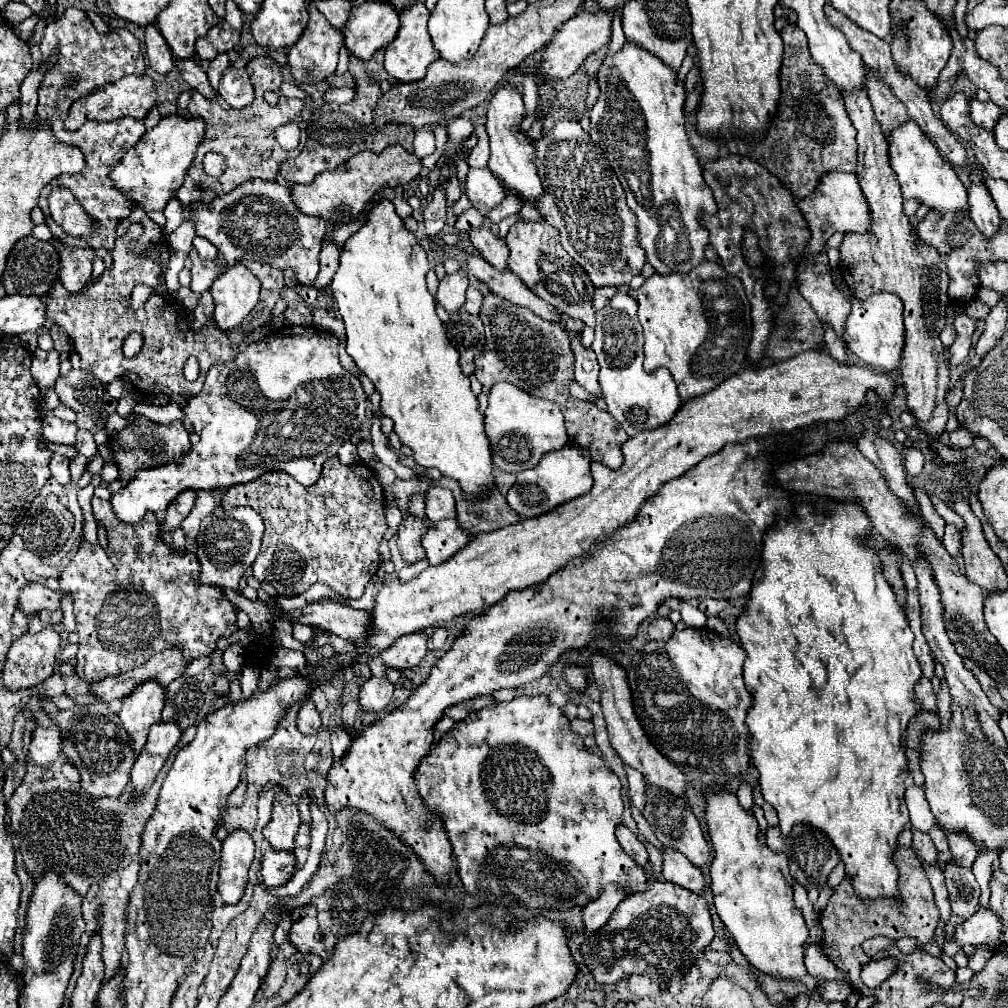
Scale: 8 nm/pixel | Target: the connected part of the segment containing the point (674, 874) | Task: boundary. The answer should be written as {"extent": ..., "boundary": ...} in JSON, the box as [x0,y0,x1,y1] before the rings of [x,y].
{"extent":[663,846,703,894],"boundary":[[[663,846],[663,878],[695,894],[703,894],[703,874],[681,852]]]}

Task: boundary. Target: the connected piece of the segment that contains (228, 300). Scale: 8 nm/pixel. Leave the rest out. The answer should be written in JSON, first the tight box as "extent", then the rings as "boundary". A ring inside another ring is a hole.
{"extent":[211,264,259,330],"boundary":[[[243,264],[231,266],[223,276],[219,276],[211,294],[215,300],[215,322],[221,330],[231,330],[239,326],[247,314],[259,302],[259,280]]]}

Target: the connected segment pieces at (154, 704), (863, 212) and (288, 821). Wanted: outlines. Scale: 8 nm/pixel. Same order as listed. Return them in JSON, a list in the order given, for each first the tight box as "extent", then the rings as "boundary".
[{"extent":[119,678,165,752],"boundary":[[[153,678],[141,682],[131,692],[131,696],[123,700],[119,718],[123,722],[123,728],[127,728],[127,732],[133,738],[135,752],[141,752],[141,748],[145,746],[151,724],[161,720],[163,706],[165,706],[165,690]]]},{"extent":[799,170,871,252],"boundary":[[[831,170],[819,178],[817,188],[799,202],[799,210],[811,230],[811,242],[807,246],[811,252],[825,250],[829,236],[835,232],[867,232],[871,224],[869,208],[863,200],[859,180],[855,180],[855,174],[843,174],[837,170]]]},{"extent":[263,790,301,850],"boundary":[[[279,790],[273,802],[273,818],[263,830],[265,840],[275,850],[293,850],[293,838],[299,830],[299,824],[301,818],[295,800],[285,790]]]}]

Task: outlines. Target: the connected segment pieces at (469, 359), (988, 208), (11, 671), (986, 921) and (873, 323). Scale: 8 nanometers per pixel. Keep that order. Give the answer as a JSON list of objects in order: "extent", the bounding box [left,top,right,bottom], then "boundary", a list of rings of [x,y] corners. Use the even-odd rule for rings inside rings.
[{"extent":[445,308,485,376],"boundary":[[[461,308],[461,312],[455,312],[449,318],[449,322],[445,324],[445,332],[447,332],[449,342],[459,352],[461,370],[467,376],[473,374],[473,370],[475,370],[473,360],[475,360],[475,356],[479,356],[479,352],[483,348],[483,340],[485,340],[483,324],[481,324],[479,316],[473,316]]]},{"extent":[967,168,1001,236],"boundary":[[[973,168],[969,178],[971,178],[971,186],[967,190],[969,216],[985,236],[993,236],[993,232],[999,230],[1001,226],[1001,216],[995,208],[995,202],[991,200],[991,194],[987,192],[985,182],[981,180],[979,168]]]},{"extent":[3,628,61,692],"boundary":[[[45,628],[39,634],[23,634],[9,652],[3,670],[3,682],[11,692],[41,684],[53,674],[55,658],[61,648],[61,636],[55,628]]]},{"extent":[955,908,1003,946],"boundary":[[[979,908],[975,916],[971,916],[971,920],[965,920],[955,930],[959,946],[979,946],[979,944],[995,946],[1001,942],[1001,934],[1003,934],[1001,918],[985,908]]]},{"extent":[843,292,903,372],"boundary":[[[889,292],[873,294],[865,300],[853,298],[851,312],[845,320],[845,334],[843,340],[847,348],[863,360],[867,366],[879,372],[893,372],[899,368],[901,350],[903,350],[903,304],[899,296]]]}]

